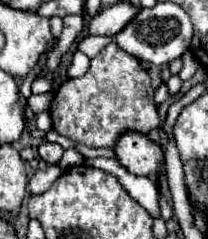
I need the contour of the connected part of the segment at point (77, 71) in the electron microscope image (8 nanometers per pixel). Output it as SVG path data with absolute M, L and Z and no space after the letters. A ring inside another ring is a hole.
M75 52L73 56L73 62L67 70L67 76L83 76L87 70L89 70L89 64L91 64L91 58L83 52Z

